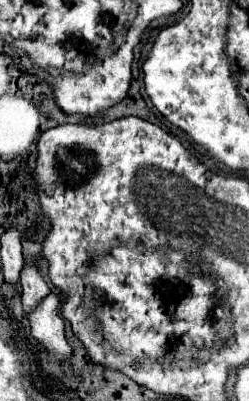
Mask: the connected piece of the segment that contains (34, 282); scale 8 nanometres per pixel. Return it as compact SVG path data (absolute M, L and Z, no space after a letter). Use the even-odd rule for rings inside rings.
M32 260L24 262L22 274L20 274L20 284L22 284L22 306L24 306L24 312L28 314L50 292L50 288L44 282L38 266Z

